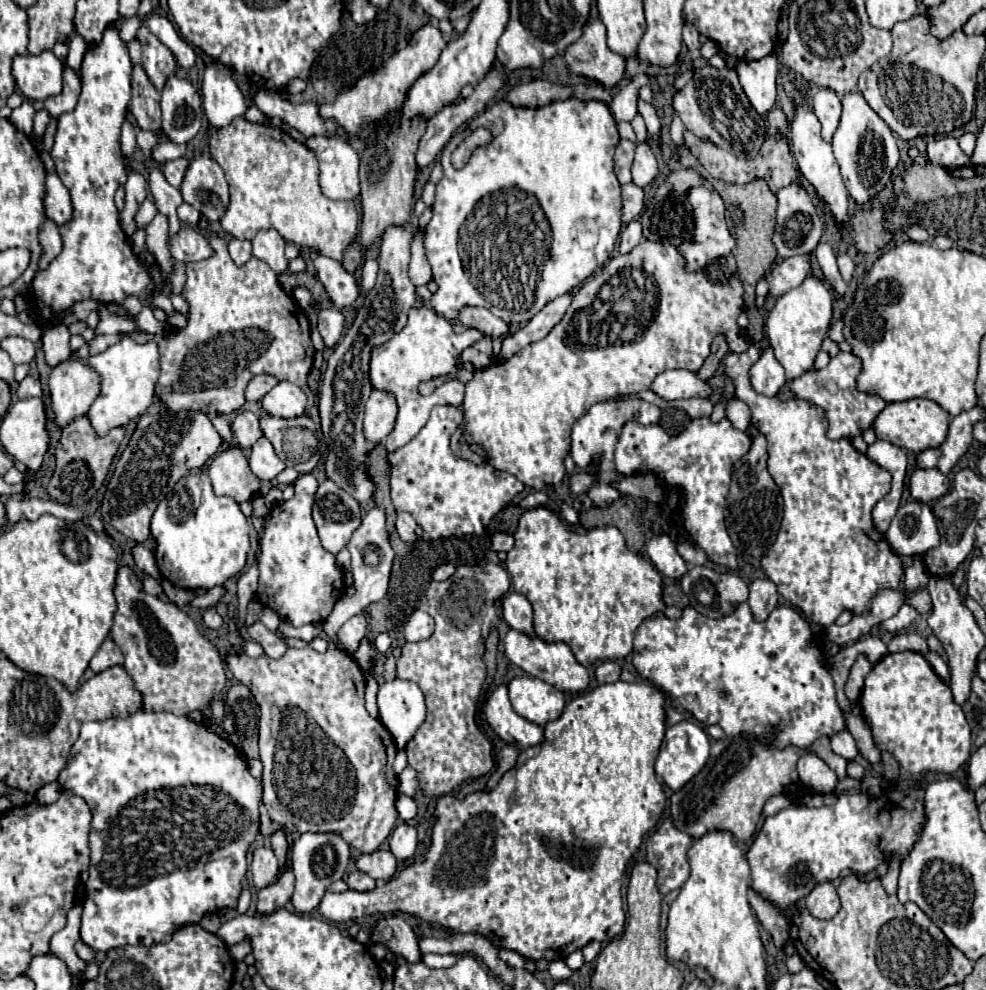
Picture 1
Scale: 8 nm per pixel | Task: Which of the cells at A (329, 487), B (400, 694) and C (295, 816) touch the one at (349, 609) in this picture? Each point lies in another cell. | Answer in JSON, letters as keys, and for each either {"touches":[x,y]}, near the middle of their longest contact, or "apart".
{"A":{"touches":[356,529]},"B":"apart","C":{"touches":[336,643]}}

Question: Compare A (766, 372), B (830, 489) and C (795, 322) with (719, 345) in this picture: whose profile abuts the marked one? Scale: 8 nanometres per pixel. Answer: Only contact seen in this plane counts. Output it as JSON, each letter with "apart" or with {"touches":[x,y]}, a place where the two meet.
{"A":"apart","B":{"touches":[723,358]},"C":"apart"}

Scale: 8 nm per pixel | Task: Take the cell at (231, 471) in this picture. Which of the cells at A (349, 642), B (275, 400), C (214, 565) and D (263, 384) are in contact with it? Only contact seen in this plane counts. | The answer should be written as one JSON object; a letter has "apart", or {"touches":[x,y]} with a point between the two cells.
{"A":"apart","B":"apart","C":{"touches":[225,496]},"D":"apart"}

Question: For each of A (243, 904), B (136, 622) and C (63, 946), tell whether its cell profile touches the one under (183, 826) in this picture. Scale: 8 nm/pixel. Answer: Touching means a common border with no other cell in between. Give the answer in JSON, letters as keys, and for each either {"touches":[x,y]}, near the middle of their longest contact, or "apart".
{"A":{"touches":[240,892]},"B":{"touches":[164,711]},"C":{"touches":[80,921]}}

